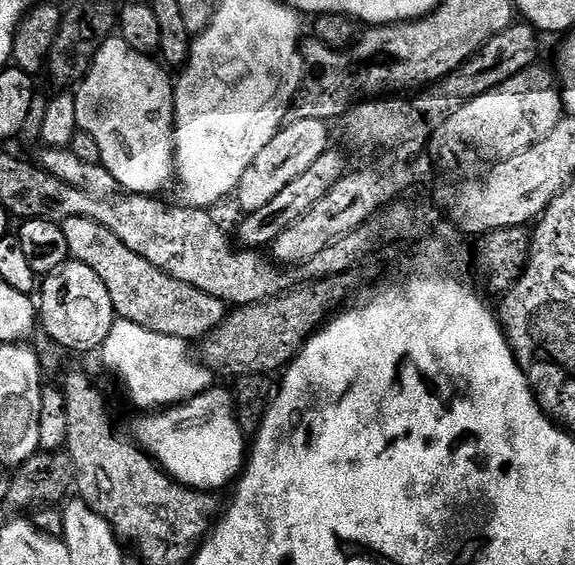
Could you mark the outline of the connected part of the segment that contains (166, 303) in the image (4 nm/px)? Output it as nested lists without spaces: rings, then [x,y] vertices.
[[[68,217],[68,221],[60,226],[68,241],[70,259],[88,265],[88,269],[108,285],[108,297],[112,297],[117,318],[187,341],[205,339],[226,318],[228,307],[222,300],[192,285],[184,285],[184,281],[176,281],[176,277],[156,269],[152,261],[144,261],[140,253],[132,253],[132,249],[128,249],[128,245],[124,245],[124,241],[104,225],[88,217]]]

